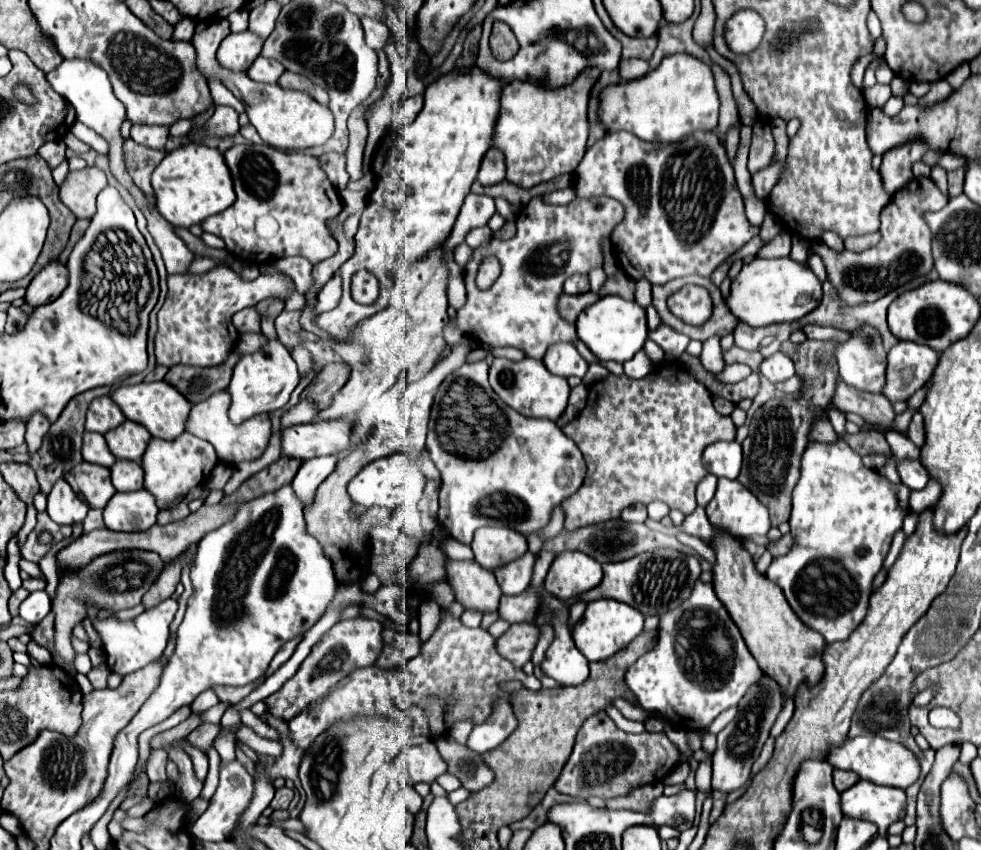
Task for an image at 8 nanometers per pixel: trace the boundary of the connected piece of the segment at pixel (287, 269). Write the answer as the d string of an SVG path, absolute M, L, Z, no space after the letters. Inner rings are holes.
M286 257L286 259L278 259L274 261L274 267L276 271L288 275L294 285L296 285L296 291L298 293L306 293L310 287L312 287L312 263L304 257Z

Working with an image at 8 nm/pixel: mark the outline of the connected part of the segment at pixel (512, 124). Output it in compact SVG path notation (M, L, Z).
M584 69L572 83L548 89L546 85L532 85L532 81L510 81L502 89L502 107L500 117L494 129L494 147L498 147L506 157L506 179L514 185L520 185L524 189L530 189L542 181L550 181L564 173L574 173L578 163L584 157L586 151L586 139L588 139L588 97L594 81L598 79L600 69Z

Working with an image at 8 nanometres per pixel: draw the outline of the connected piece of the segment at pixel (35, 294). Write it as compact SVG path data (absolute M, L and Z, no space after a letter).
M52 261L44 267L44 271L40 271L32 279L24 299L28 305L40 307L58 299L60 293L66 289L66 285L68 285L68 269L58 261Z

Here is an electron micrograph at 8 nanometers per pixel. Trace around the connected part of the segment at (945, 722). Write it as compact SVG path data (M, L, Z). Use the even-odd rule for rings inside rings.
M932 709L929 713L929 722L935 727L935 720L940 720L940 727L958 727L960 719L956 717L956 713L950 709Z

